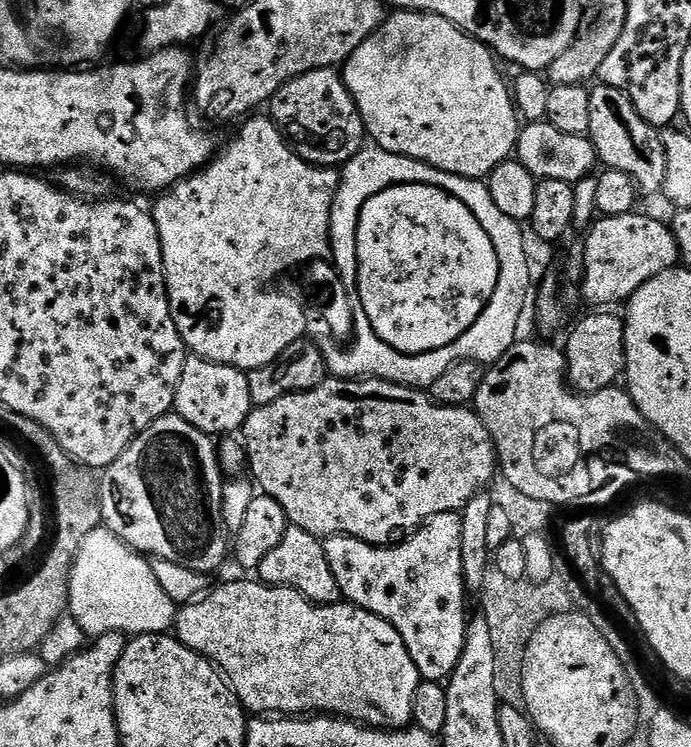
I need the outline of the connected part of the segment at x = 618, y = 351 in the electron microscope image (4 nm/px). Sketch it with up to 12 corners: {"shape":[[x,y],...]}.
{"shape":[[592,310],[562,351],[568,383],[583,394],[624,375],[626,330]]}

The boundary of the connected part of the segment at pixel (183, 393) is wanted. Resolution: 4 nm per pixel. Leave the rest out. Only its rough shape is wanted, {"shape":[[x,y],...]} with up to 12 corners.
{"shape":[[189,355],[175,415],[213,438],[243,429],[248,373]]}

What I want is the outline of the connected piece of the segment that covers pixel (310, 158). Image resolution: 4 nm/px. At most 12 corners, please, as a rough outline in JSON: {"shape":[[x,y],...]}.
{"shape":[[335,67],[277,90],[270,119],[306,162],[339,169],[366,146]]}

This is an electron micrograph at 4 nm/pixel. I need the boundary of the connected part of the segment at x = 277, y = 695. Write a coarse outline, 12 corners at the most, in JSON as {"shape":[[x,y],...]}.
{"shape":[[232,580],[174,635],[252,714],[412,724],[402,634]]}

